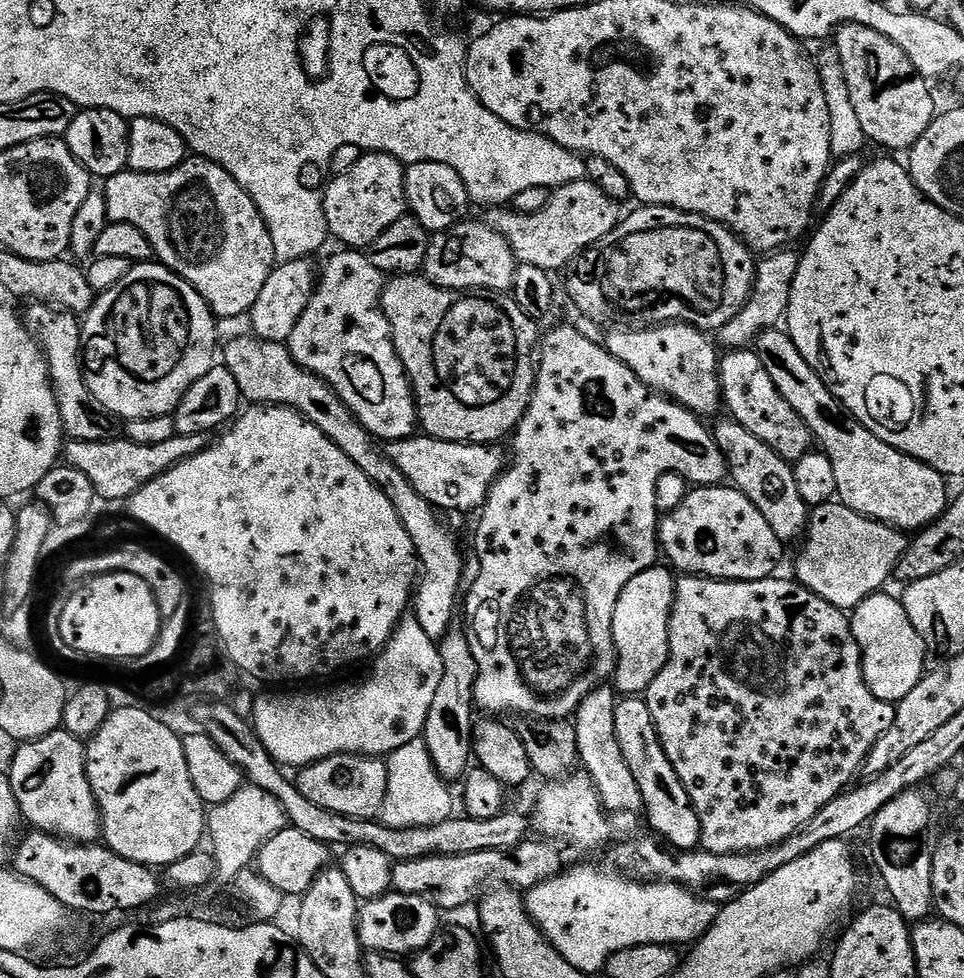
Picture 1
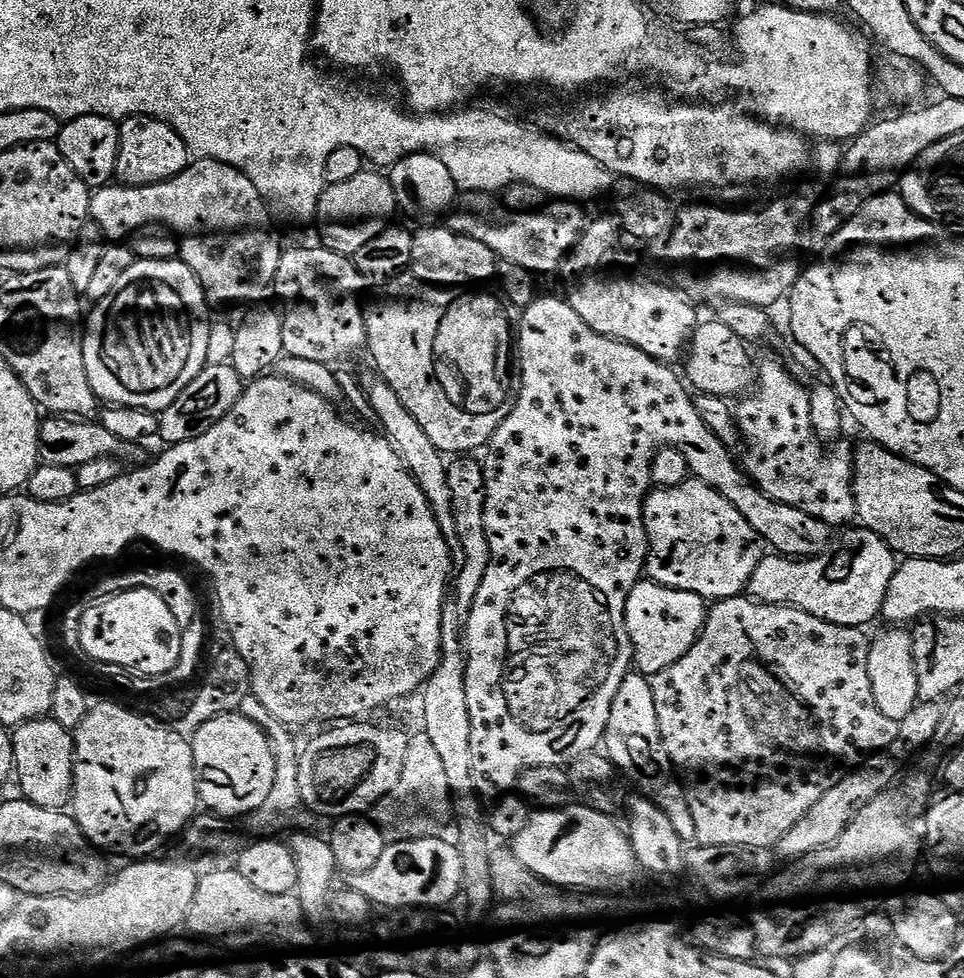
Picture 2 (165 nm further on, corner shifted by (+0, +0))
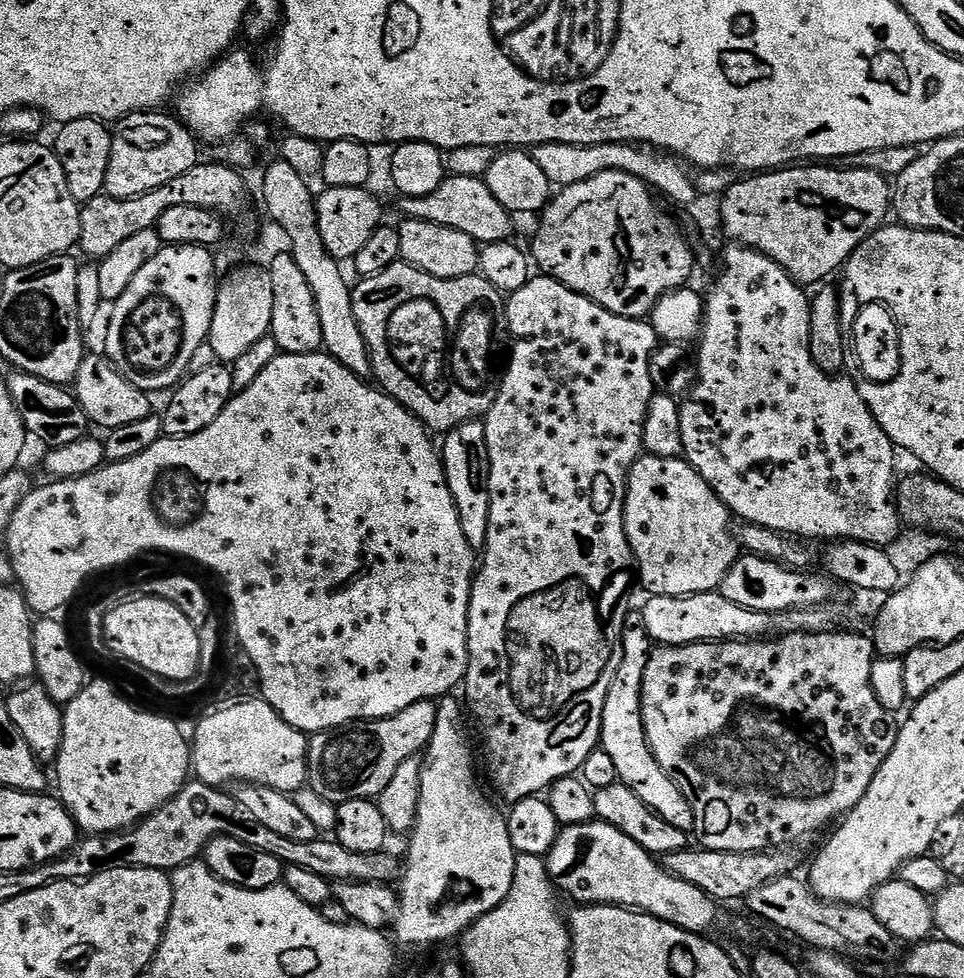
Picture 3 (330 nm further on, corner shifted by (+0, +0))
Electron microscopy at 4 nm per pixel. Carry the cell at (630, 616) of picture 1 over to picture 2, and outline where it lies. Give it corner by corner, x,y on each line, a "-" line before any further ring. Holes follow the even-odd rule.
647,578
641,579
630,590
624,615
635,667
649,678
666,670
666,666
686,654
686,650
699,638
705,615
706,601
698,594
667,588

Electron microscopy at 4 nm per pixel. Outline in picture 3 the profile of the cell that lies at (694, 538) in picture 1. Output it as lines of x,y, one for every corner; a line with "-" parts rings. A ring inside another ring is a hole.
647,454
641,455
640,459
636,461
636,464
631,470
628,472
628,489
626,490
626,498
624,499
624,529
626,530
626,538
630,546
632,547
632,558
635,564
635,567
638,569
638,580
644,583
644,588
648,591
648,594
652,596
693,596
694,594
698,594
699,592
714,592
717,591
723,585
724,579
726,578
726,574
733,568
738,559
738,540
734,535
734,528
732,532
732,523
734,523
734,517
731,512
729,512
728,507
724,505
721,500
718,498
718,494
714,494
714,490
704,481
704,479
697,474
693,468
688,465
687,460
683,458
654,458
653,456
649,456

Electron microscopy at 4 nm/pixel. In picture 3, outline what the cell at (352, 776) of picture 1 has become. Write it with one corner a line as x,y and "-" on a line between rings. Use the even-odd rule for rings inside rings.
431,700
414,702
398,714
381,720
360,720
345,728
317,732
308,741
307,787
326,798
326,802
342,805
351,800
379,798
402,762
419,757
427,749
436,729
437,705

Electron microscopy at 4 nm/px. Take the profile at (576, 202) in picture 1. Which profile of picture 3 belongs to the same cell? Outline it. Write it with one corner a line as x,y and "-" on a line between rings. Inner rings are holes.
448,174
438,186
438,190
434,190
434,194
426,194
422,198
410,196
399,202
407,219
434,222
438,226
450,226
454,230
462,230
462,234
470,234
470,238
474,238
481,246
497,244
513,235
512,213
506,211
502,202
494,198
494,194
490,194
490,190
479,176

